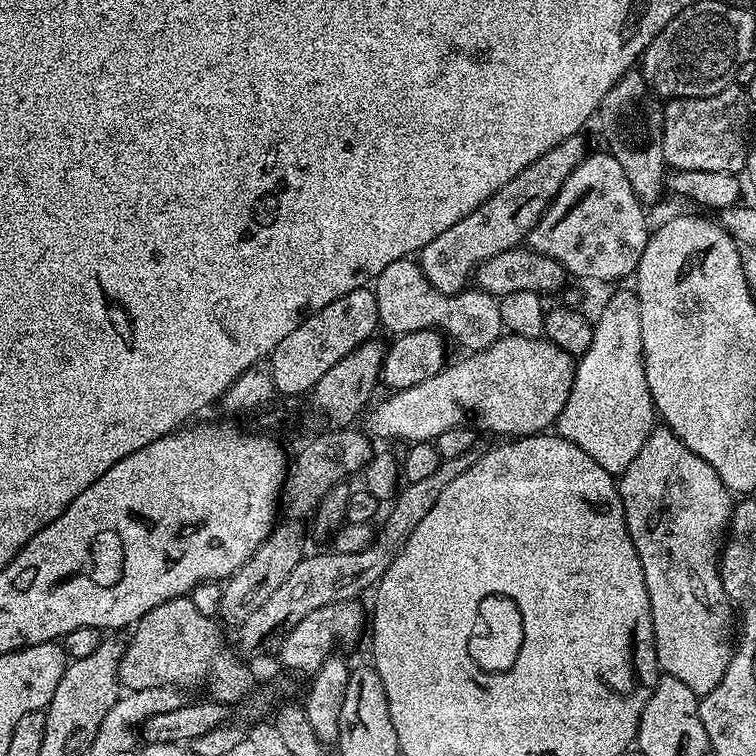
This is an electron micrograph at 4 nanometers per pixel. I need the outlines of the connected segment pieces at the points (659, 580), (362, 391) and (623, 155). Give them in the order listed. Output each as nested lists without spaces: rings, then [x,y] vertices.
[[[667,426],[653,427],[651,434],[648,435],[642,446],[642,450],[638,450],[638,458],[634,458],[634,462],[630,462],[630,466],[625,472],[619,473],[618,487],[626,514],[626,526],[630,530],[634,550],[638,550],[638,558],[642,562],[642,574],[646,578],[646,594],[650,594],[650,614],[654,622],[656,662],[659,671],[665,676],[678,678],[678,682],[690,686],[690,690],[697,698],[702,698],[706,694],[710,694],[710,690],[714,690],[714,686],[718,686],[734,651],[734,608],[724,593],[718,567],[718,545],[721,543],[732,518],[733,493],[729,492],[728,487],[722,482],[722,478],[718,478],[714,466],[710,466],[710,462],[698,458],[698,454],[694,454],[694,450],[690,450],[690,446],[683,444]]]
[[[380,338],[366,340],[354,350],[350,350],[350,354],[342,358],[342,362],[330,366],[330,370],[326,370],[322,378],[318,378],[318,382],[312,387],[310,393],[312,412],[318,419],[328,420],[329,429],[339,430],[349,427],[353,423],[352,419],[356,415],[357,419],[369,407],[373,399],[372,391],[375,390],[376,384],[378,388],[381,383],[380,371],[385,351],[385,341],[380,341]]]
[[[629,70],[602,98],[598,121],[600,132],[604,135],[606,151],[618,158],[618,166],[626,173],[632,193],[640,200],[641,205],[656,204],[660,195],[665,195],[664,178],[666,165],[662,154],[662,126],[664,114],[659,99],[650,91],[644,81],[643,71]]]

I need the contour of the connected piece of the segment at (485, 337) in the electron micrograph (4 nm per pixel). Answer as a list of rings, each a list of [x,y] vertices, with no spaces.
[[[406,258],[390,262],[390,265],[386,266],[386,269],[382,270],[382,273],[373,280],[372,289],[378,305],[379,325],[392,332],[391,335],[404,335],[422,329],[441,330],[449,339],[454,338],[462,347],[466,348],[465,351],[473,352],[492,345],[504,334],[504,323],[501,320],[497,297],[483,292],[479,288],[467,288],[454,295],[444,295],[426,281],[426,276],[415,259]]]

